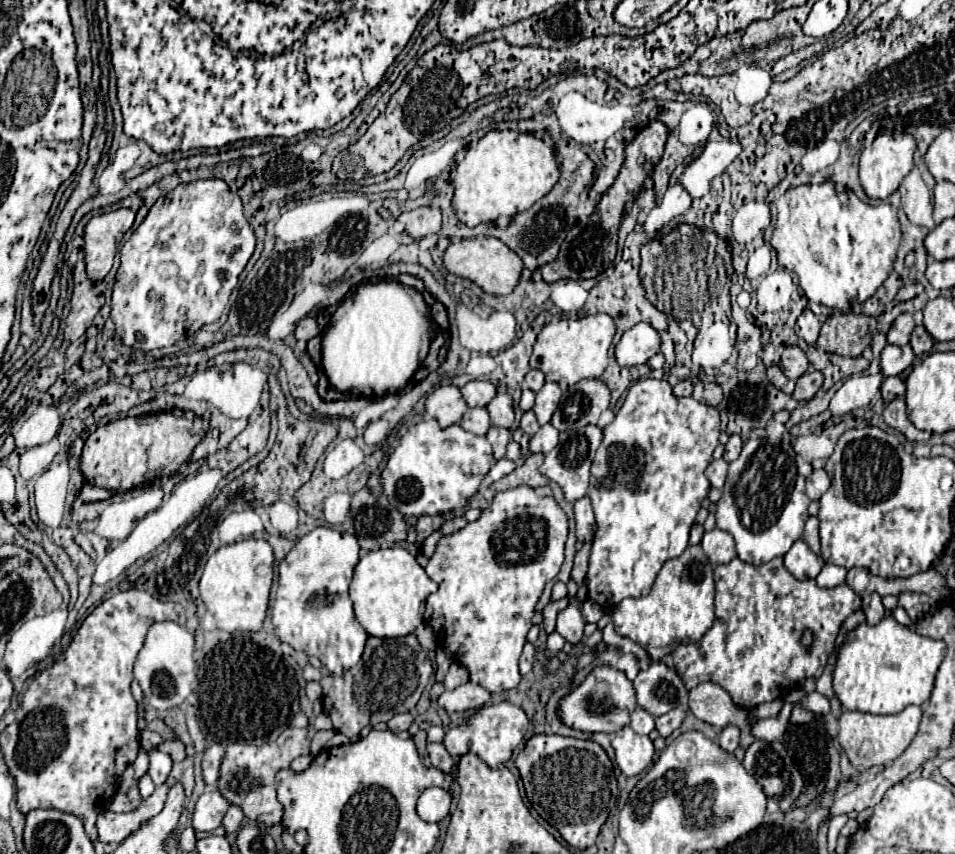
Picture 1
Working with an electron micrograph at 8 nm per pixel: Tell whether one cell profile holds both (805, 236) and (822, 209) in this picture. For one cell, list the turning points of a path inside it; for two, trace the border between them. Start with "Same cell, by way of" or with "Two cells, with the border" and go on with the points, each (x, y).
Same cell, by way of (798, 232)

